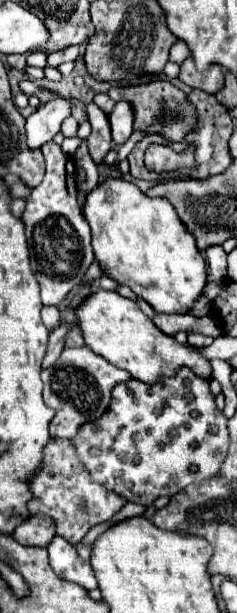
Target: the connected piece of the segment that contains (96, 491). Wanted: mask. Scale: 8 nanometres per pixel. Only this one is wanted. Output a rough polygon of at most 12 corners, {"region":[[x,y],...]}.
{"region":[[52,438],[28,480],[28,512],[74,546],[126,504]]}

